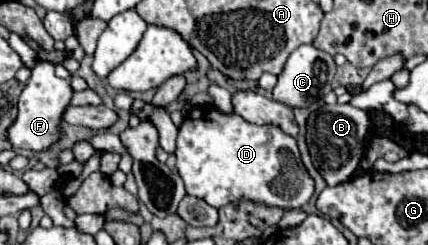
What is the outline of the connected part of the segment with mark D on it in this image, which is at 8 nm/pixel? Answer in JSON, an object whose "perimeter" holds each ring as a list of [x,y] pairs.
{"perimeter":[[[212,105],[194,107],[184,119],[178,133],[176,167],[178,175],[184,181],[186,193],[204,199],[212,207],[224,207],[236,199],[250,199],[268,207],[296,209],[306,205],[314,195],[314,181],[302,163],[294,137],[282,133],[272,125],[250,125],[238,115],[224,115]]]}

